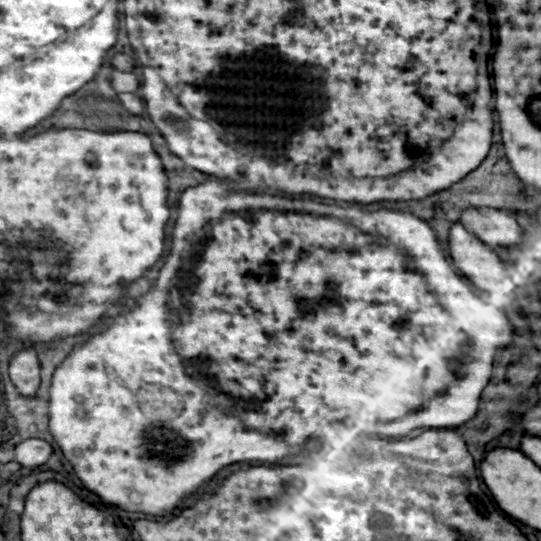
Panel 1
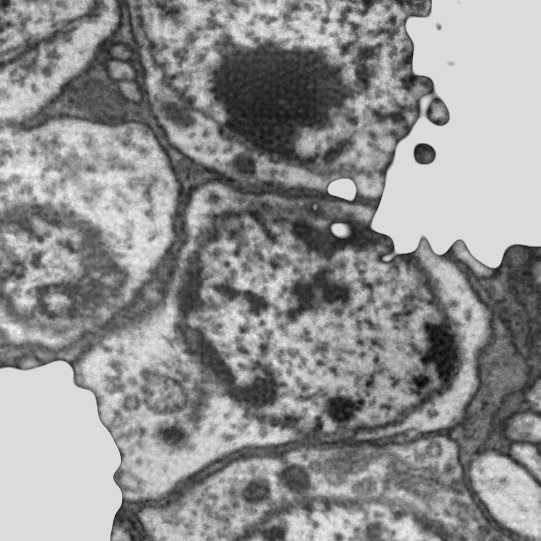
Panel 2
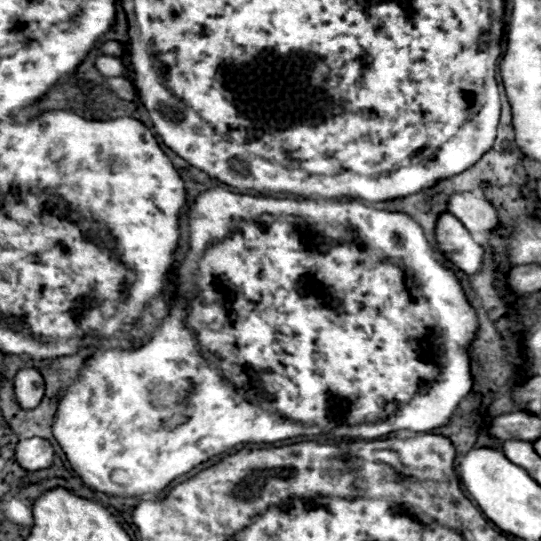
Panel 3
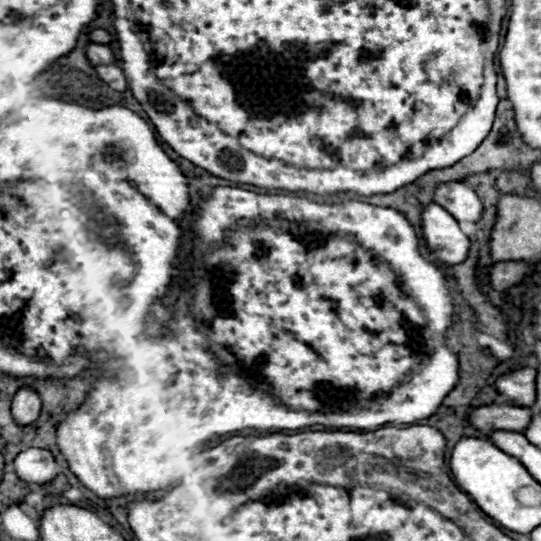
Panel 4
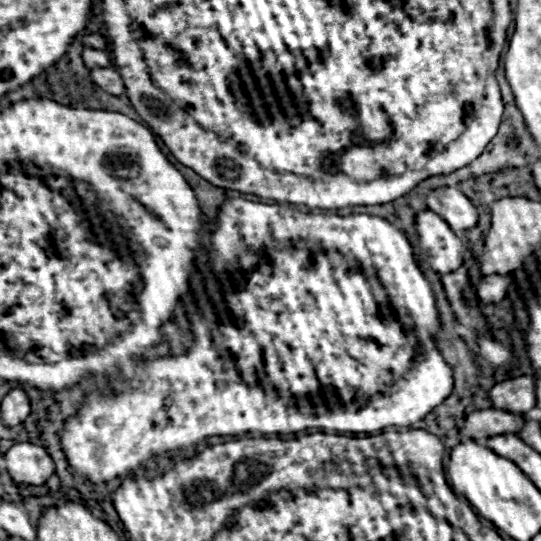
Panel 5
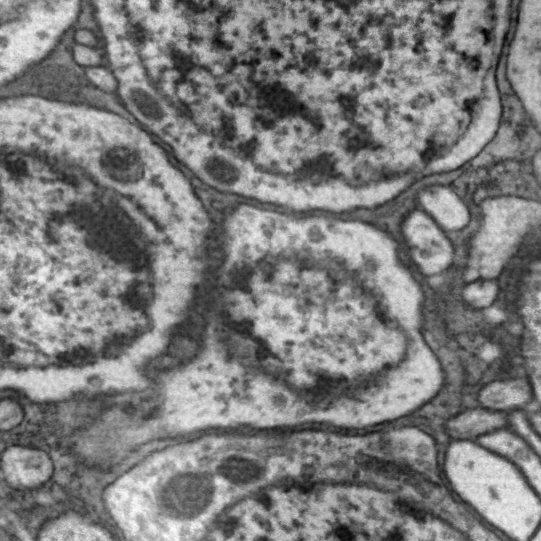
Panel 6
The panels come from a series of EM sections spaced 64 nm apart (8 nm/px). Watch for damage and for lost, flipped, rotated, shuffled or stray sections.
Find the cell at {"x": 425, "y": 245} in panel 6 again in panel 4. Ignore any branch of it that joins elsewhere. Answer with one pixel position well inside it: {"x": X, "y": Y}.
{"x": 441, "y": 233}

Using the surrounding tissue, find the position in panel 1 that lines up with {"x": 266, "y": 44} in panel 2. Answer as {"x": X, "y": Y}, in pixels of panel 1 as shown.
{"x": 260, "y": 52}

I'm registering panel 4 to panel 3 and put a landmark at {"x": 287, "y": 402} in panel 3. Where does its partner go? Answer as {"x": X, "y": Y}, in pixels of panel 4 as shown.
{"x": 283, "y": 394}

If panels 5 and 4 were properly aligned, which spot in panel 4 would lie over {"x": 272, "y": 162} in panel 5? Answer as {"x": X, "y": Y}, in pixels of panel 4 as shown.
{"x": 268, "y": 154}

